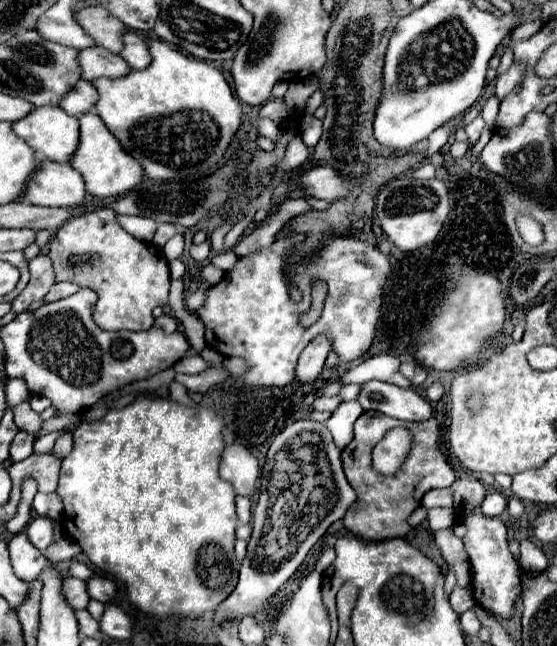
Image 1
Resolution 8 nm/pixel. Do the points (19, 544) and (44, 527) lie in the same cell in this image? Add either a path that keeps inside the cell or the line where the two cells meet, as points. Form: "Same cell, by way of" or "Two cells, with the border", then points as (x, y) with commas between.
Two cells, with the border (25, 531), (28, 533), (30, 542), (40, 552), (44, 553)

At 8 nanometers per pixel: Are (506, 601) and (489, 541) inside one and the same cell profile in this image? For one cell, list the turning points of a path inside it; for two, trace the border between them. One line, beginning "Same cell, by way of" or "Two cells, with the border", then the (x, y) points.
Same cell, by way of (496, 588), (489, 560)

